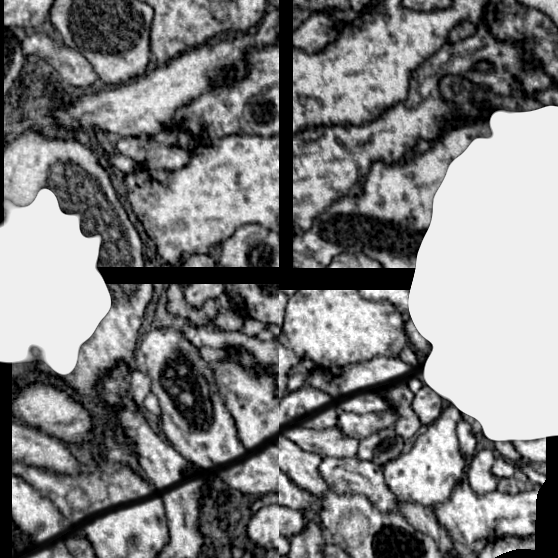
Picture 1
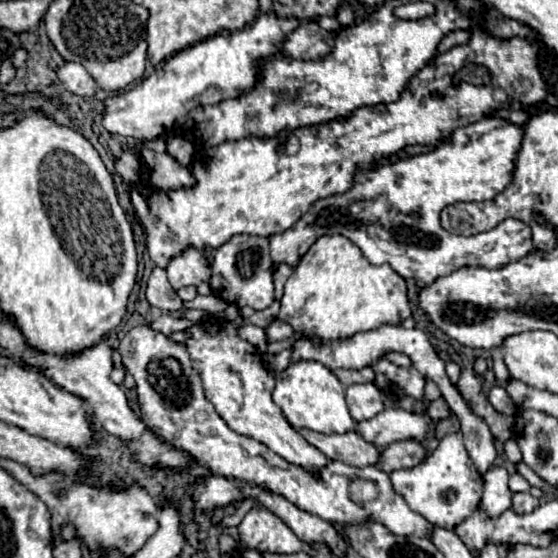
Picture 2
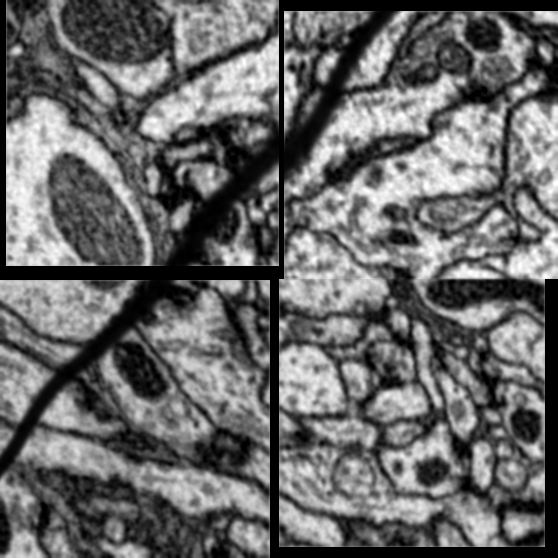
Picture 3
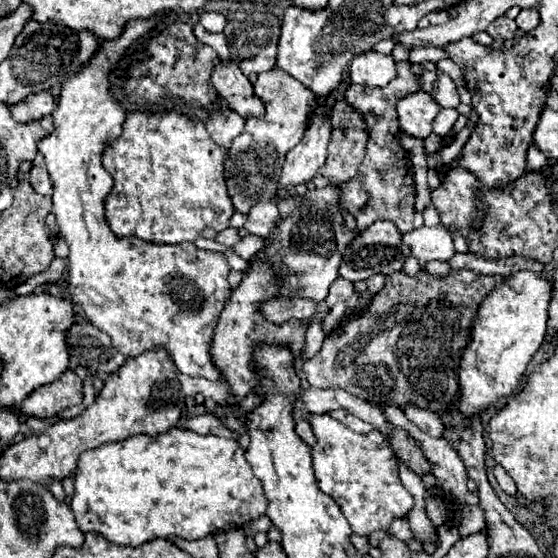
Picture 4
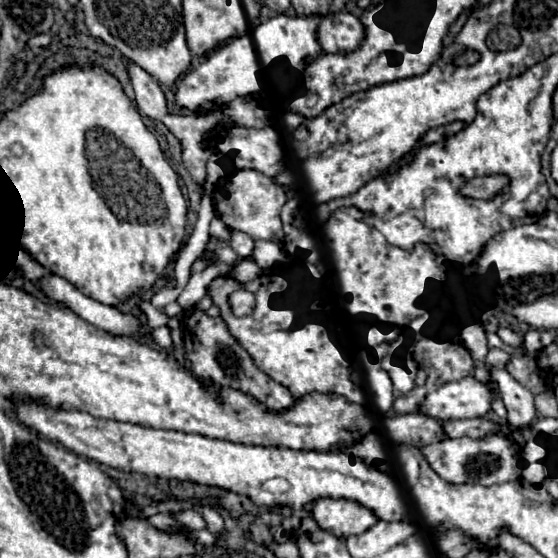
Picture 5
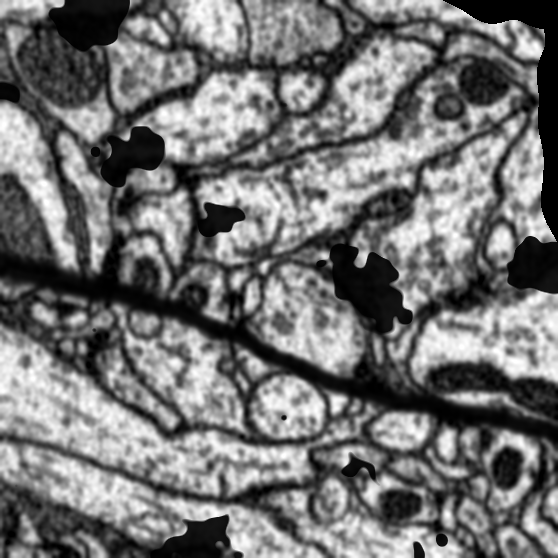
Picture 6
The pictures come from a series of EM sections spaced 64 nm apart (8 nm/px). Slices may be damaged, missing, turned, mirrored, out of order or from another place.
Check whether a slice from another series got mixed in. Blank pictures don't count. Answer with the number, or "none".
4

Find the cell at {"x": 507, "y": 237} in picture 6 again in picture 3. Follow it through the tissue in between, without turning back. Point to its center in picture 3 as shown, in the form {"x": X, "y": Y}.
{"x": 478, "y": 281}

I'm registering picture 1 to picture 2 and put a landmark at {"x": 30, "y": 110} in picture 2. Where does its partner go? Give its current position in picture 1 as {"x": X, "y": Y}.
{"x": 33, "y": 109}

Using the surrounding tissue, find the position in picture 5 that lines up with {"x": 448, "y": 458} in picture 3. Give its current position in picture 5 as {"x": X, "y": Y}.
{"x": 502, "y": 451}

